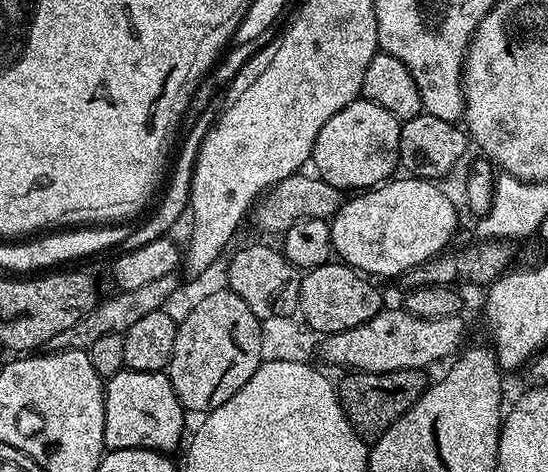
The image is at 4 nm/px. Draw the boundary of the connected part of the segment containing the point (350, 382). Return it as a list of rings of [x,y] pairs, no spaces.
[[[418,368],[398,370],[397,372],[361,372],[352,370],[345,376],[348,377],[342,382],[339,381],[338,384],[340,405],[350,422],[350,426],[354,426],[356,433],[365,442],[375,442],[378,438],[382,438],[382,434],[386,434],[386,430],[390,430],[390,426],[394,426],[394,422],[398,422],[398,418],[402,418],[402,414],[406,410],[410,410],[410,406],[414,406],[414,402],[418,402],[418,398],[422,398],[422,394],[428,389],[430,383],[429,377],[424,377],[427,375]]]

